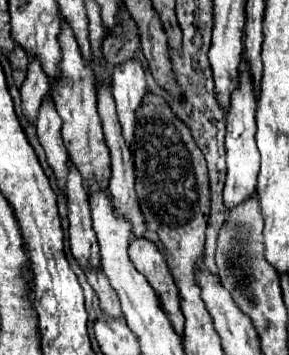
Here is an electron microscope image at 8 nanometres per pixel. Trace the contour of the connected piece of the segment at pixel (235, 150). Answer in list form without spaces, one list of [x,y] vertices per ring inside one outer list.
[[[245,55],[239,65],[239,77],[237,77],[237,89],[231,93],[231,107],[227,115],[227,135],[225,135],[225,149],[227,149],[227,181],[225,181],[225,191],[223,191],[223,203],[227,209],[233,205],[243,203],[255,193],[257,185],[257,173],[259,173],[259,149],[255,143],[255,121],[253,121],[253,75],[251,75],[251,65],[245,61]]]

